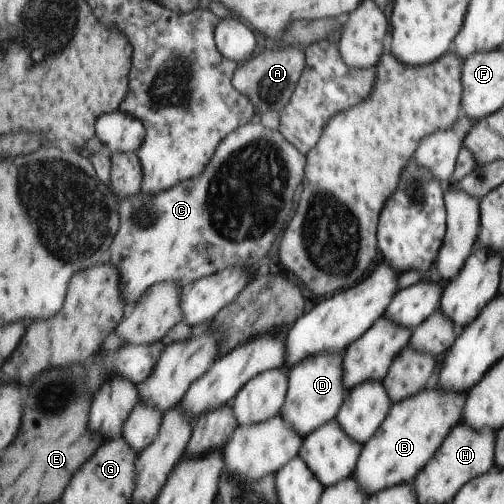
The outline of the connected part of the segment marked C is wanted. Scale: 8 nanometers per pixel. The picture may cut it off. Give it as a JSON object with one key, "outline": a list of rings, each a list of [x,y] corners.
{"outline":[[[256,118],[255,120],[241,125],[235,132],[229,135],[229,140],[225,140],[225,144],[219,146],[217,150],[217,156],[213,156],[213,164],[209,164],[205,168],[205,172],[193,180],[185,180],[177,184],[177,187],[169,188],[169,190],[163,190],[163,192],[157,192],[157,194],[143,194],[143,192],[137,192],[135,196],[131,198],[119,198],[121,200],[121,232],[117,234],[117,240],[113,242],[113,264],[119,266],[119,272],[121,272],[121,294],[125,298],[127,304],[131,302],[138,303],[141,298],[157,284],[161,282],[177,282],[179,286],[187,286],[203,276],[209,276],[209,274],[215,274],[221,270],[228,270],[235,266],[241,266],[249,270],[249,266],[255,266],[259,264],[263,258],[267,257],[267,252],[273,248],[275,240],[279,238],[279,234],[283,234],[285,226],[289,224],[291,216],[293,216],[293,198],[295,198],[295,192],[299,188],[299,184],[303,182],[305,178],[306,164],[308,163],[308,155],[302,153],[297,146],[291,144],[280,128],[268,128]]]}

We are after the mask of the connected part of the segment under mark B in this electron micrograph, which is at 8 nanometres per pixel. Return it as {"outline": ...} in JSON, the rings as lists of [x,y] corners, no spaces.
{"outline":[[[437,386],[422,390],[429,392],[421,392],[421,396],[413,396],[413,400],[405,400],[405,404],[399,402],[392,404],[379,430],[367,443],[363,443],[360,458],[357,459],[351,478],[367,497],[385,491],[385,488],[395,484],[412,482],[423,470],[423,466],[431,460],[431,456],[435,454],[447,432],[452,430],[451,426],[459,420],[463,408],[461,394],[443,392]]]}

